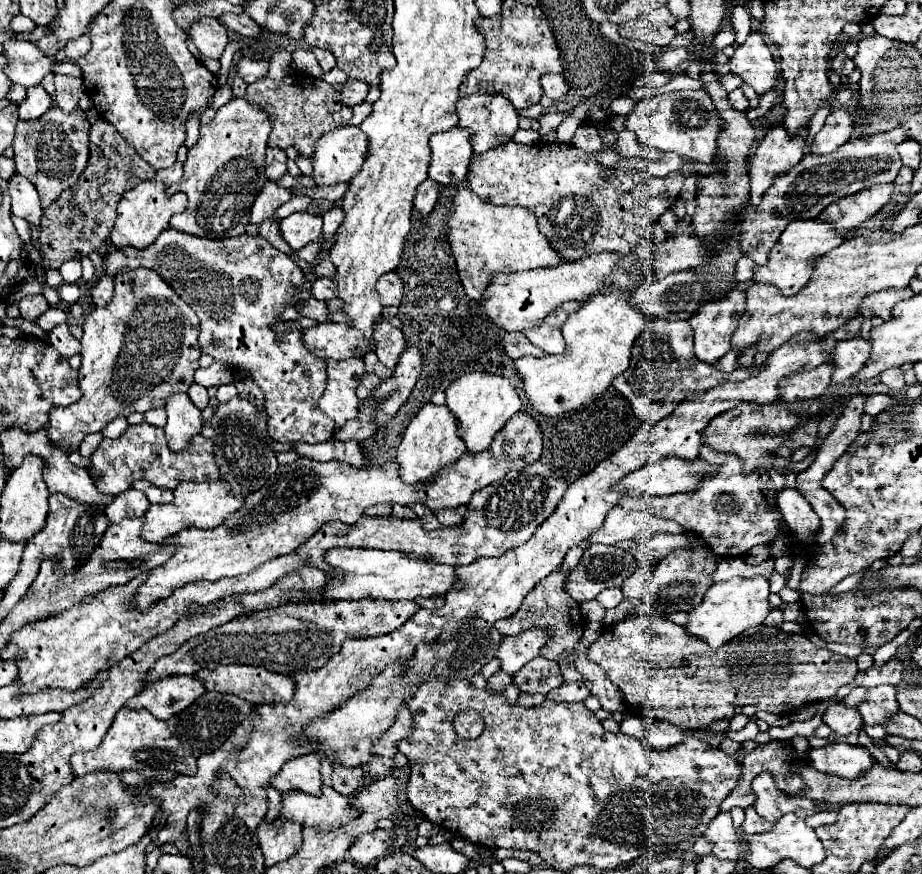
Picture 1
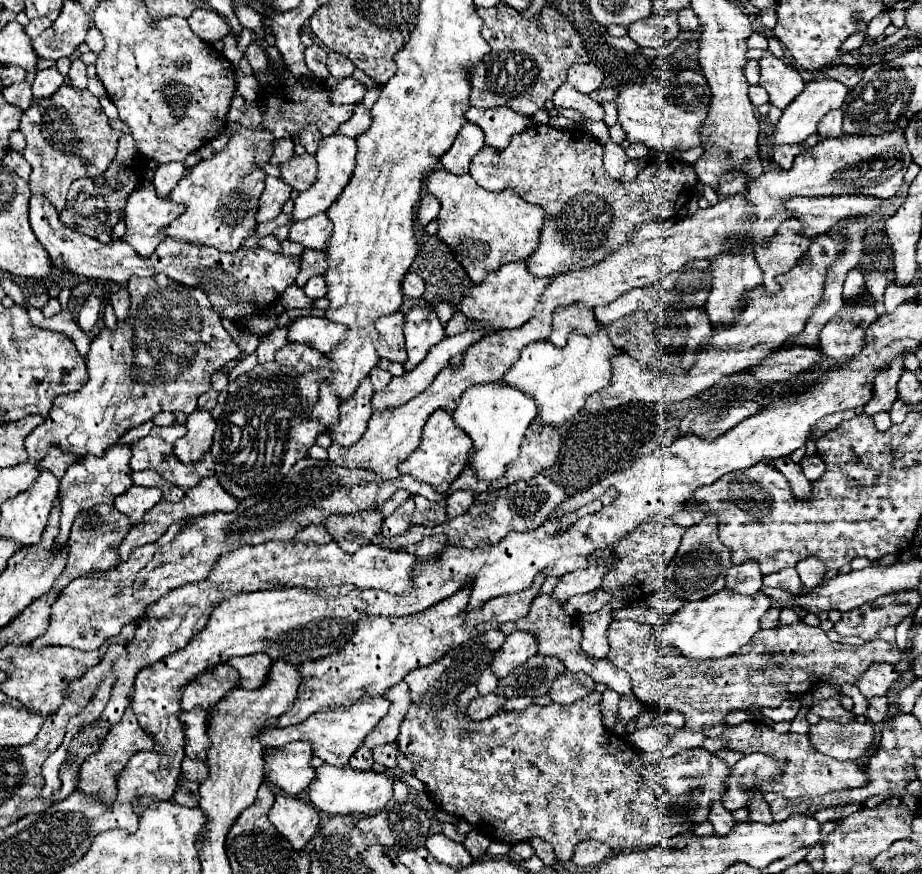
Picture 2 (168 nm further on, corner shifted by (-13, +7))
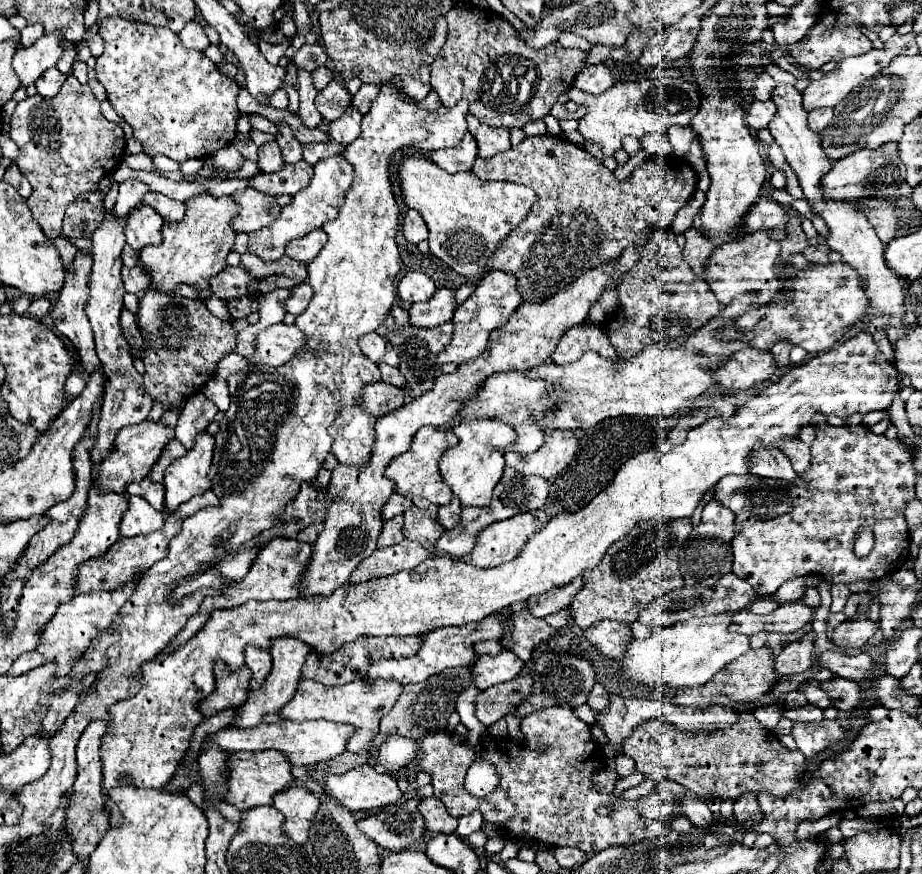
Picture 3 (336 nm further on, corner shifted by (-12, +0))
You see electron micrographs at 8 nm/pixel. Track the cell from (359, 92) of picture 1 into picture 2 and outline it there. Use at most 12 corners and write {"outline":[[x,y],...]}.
{"outline":[[343,78],[331,92],[335,104],[357,104],[367,88]]}

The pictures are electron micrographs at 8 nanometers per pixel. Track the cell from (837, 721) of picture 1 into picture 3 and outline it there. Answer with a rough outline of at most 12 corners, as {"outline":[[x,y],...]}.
{"outline":[[814,705],[784,709],[790,721],[822,721],[822,709]]}

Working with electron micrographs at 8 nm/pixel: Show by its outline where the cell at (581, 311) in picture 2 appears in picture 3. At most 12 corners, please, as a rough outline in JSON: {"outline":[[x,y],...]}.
{"outline":[[576,325],[562,335],[552,361],[566,365],[586,351],[620,355],[600,327]]}

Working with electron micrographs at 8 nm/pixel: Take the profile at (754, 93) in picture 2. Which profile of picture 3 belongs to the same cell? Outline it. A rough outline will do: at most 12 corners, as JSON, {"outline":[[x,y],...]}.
{"outline":[[754,101],[746,123],[754,131],[768,129],[774,101]]}

